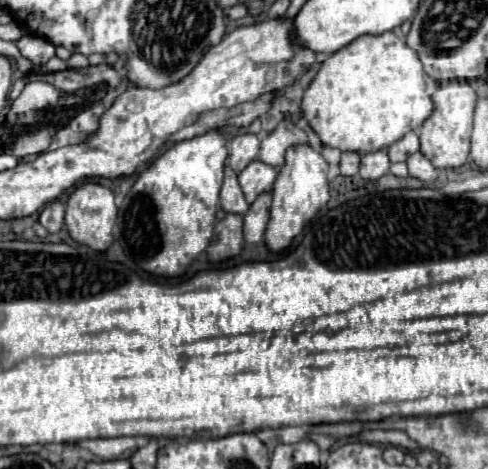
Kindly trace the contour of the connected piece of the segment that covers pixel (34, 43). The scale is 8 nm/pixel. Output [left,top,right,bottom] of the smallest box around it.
[16,35,54,67]

